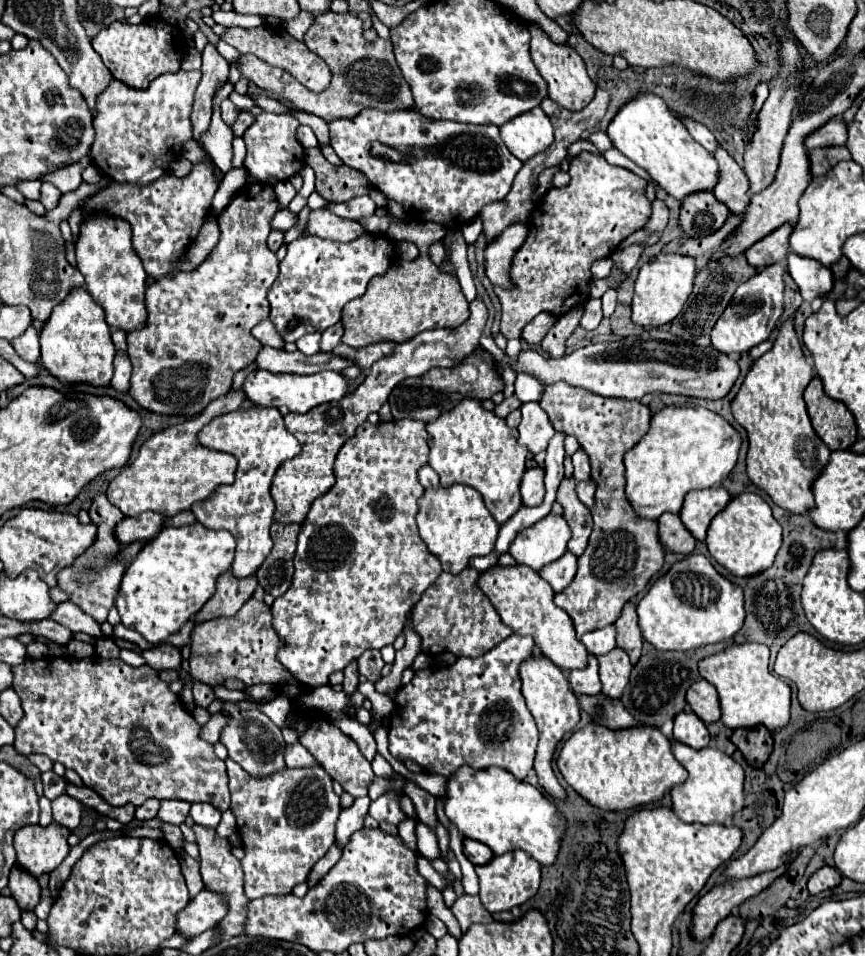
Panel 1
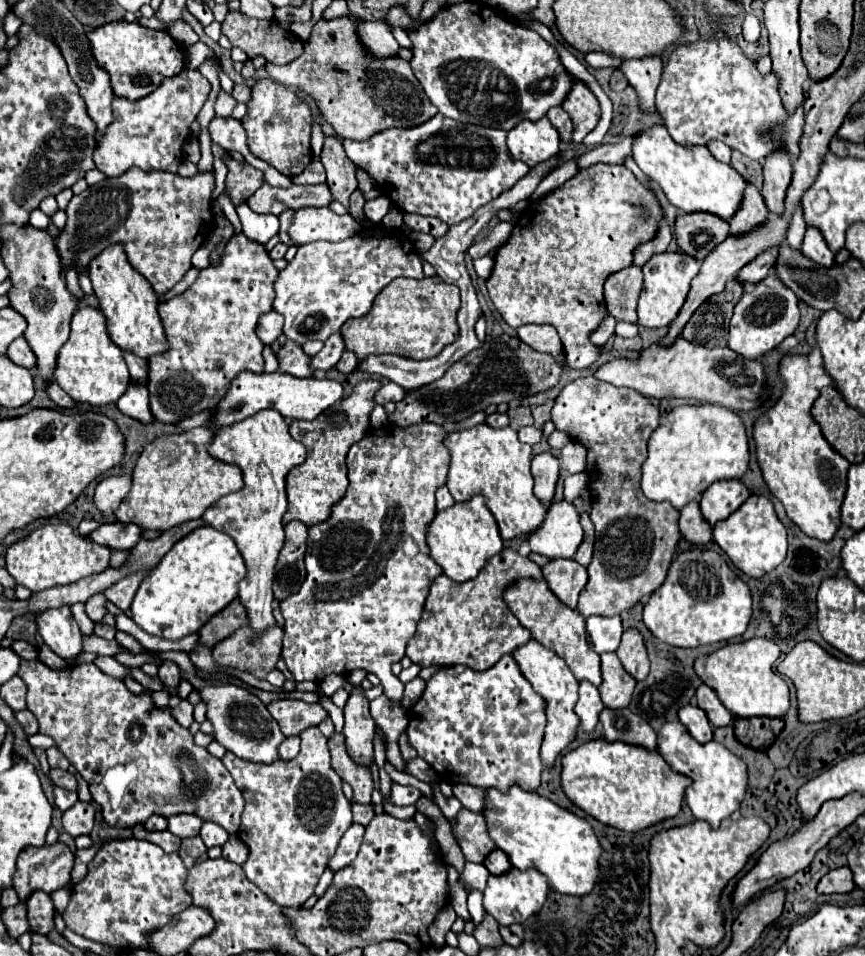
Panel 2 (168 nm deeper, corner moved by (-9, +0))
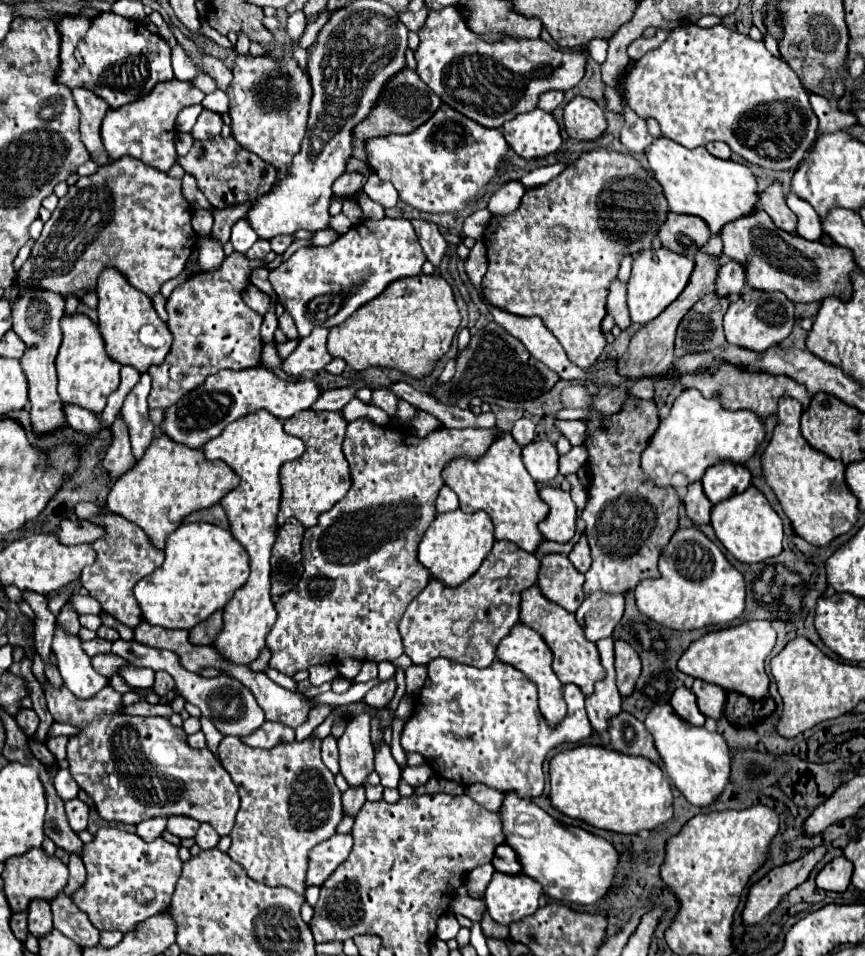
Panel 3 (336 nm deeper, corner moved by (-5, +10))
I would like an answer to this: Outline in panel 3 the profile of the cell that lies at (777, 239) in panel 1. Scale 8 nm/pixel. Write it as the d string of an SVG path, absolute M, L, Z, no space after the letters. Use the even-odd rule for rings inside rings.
M726 261L720 267L720 273L716 277L716 293L718 295L732 295L742 293L746 287L746 269L738 261Z

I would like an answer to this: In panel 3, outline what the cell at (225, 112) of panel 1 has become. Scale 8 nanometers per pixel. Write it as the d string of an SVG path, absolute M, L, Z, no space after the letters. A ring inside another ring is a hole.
M198 75L196 79L192 79L192 83L196 87L200 87L204 93L214 93L218 87L216 87L216 81L210 77L210 75Z

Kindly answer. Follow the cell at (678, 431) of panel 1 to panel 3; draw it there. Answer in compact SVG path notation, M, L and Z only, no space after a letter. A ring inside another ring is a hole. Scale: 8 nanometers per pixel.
M684 389L676 397L668 417L660 421L648 447L644 449L642 471L658 487L674 487L674 489L688 487L688 493L684 497L684 509L688 519L692 519L696 525L708 525L712 503L704 495L700 483L706 469L722 461L746 463L754 455L762 439L764 439L764 427L762 419L756 413L728 411L720 405L720 401L702 397L698 389Z

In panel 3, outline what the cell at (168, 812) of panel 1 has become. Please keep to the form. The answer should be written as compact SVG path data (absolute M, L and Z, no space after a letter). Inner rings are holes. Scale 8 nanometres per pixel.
M168 817L168 831L180 839L184 837L194 837L196 835L196 829L198 829L198 821L192 819L192 817Z

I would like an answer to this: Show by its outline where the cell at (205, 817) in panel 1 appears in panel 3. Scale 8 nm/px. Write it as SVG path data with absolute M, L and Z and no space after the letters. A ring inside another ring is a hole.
M200 823L200 829L198 829L198 833L196 833L194 839L196 839L196 843L198 843L202 849L212 849L212 847L218 845L220 835L216 833L216 829L214 829L212 825Z

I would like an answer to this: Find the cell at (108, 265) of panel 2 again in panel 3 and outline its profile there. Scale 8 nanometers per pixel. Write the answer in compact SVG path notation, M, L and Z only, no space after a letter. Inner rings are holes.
M114 267L102 269L96 285L96 295L98 295L98 325L108 355L122 365L136 367L138 371L146 371L150 365L160 365L172 345L172 333L154 311L152 299L148 299L144 293L132 287L128 279Z

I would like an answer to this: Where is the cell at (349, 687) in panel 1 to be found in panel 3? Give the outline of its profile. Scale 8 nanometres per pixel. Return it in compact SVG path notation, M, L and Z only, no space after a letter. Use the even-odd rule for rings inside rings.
M364 712L348 719L346 729L342 737L338 739L338 751L340 751L340 773L346 777L348 785L364 785L366 777L374 771L374 747L370 739L370 716Z

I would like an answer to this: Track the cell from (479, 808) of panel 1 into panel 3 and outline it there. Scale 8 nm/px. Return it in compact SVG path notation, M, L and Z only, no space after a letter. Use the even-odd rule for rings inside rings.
M514 791L504 793L500 819L506 843L510 847L506 843L496 847L492 859L496 871L520 873L522 865L526 875L540 881L546 895L580 905L594 905L608 891L608 885L612 885L612 873L616 871L616 849L600 835L592 835L582 827L560 823L532 799L522 799ZM512 849L516 853L512 853Z

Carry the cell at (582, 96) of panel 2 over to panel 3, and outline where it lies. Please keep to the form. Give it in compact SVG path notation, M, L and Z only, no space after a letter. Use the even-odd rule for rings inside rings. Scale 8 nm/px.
M584 95L572 97L564 107L564 127L572 139L596 139L604 133L604 113L594 99Z

